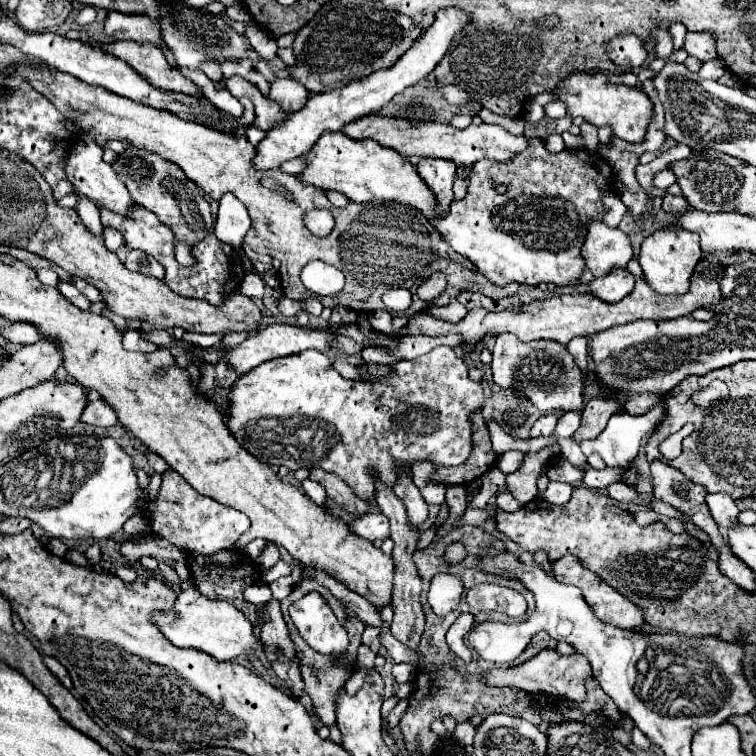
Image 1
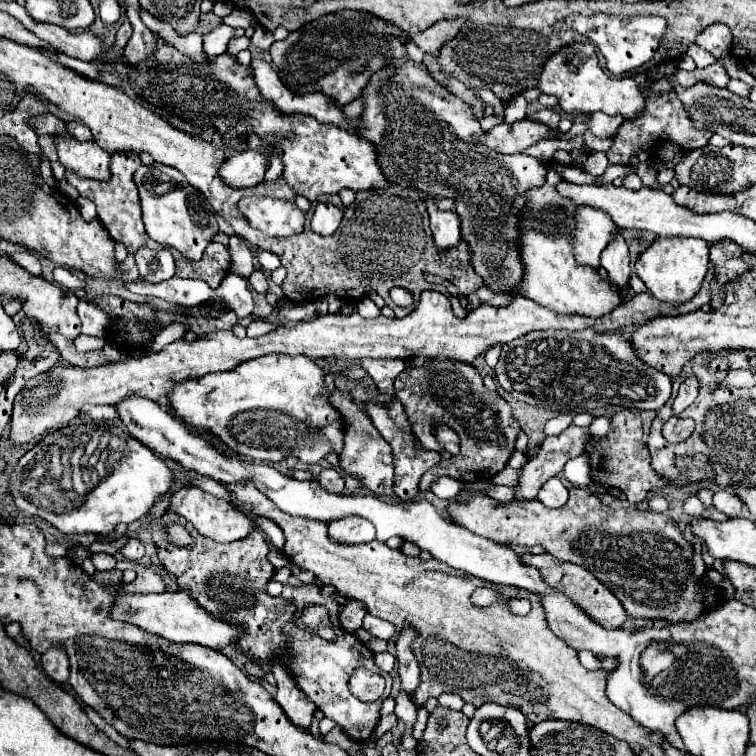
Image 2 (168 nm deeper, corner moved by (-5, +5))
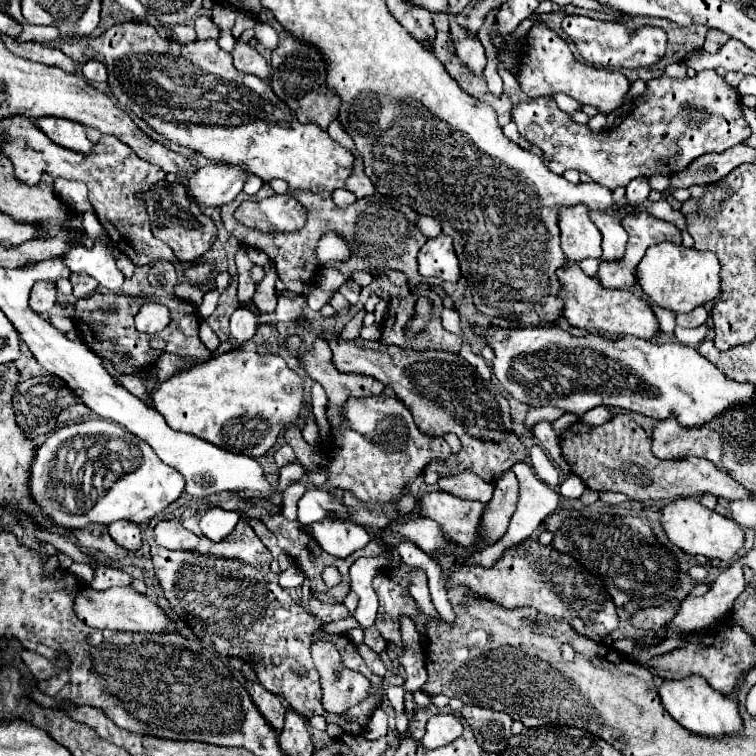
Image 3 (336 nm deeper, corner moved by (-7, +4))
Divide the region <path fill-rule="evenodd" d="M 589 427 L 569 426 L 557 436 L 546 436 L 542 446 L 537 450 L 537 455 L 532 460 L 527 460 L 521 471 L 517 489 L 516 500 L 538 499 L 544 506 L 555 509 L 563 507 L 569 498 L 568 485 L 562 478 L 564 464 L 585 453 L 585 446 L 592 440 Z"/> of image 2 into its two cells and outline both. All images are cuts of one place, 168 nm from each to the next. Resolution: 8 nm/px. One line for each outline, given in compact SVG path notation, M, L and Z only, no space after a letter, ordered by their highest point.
M569 426L557 436L546 436L542 446L537 450L537 455L532 460L527 460L521 471L521 476L517 489L515 489L516 500L534 500L540 488L548 479L562 476L564 464L585 453L585 446L592 440L589 427Z
M562 476L548 479L540 488L538 496L536 496L536 499L544 506L552 509L563 507L568 502L568 498L569 488Z

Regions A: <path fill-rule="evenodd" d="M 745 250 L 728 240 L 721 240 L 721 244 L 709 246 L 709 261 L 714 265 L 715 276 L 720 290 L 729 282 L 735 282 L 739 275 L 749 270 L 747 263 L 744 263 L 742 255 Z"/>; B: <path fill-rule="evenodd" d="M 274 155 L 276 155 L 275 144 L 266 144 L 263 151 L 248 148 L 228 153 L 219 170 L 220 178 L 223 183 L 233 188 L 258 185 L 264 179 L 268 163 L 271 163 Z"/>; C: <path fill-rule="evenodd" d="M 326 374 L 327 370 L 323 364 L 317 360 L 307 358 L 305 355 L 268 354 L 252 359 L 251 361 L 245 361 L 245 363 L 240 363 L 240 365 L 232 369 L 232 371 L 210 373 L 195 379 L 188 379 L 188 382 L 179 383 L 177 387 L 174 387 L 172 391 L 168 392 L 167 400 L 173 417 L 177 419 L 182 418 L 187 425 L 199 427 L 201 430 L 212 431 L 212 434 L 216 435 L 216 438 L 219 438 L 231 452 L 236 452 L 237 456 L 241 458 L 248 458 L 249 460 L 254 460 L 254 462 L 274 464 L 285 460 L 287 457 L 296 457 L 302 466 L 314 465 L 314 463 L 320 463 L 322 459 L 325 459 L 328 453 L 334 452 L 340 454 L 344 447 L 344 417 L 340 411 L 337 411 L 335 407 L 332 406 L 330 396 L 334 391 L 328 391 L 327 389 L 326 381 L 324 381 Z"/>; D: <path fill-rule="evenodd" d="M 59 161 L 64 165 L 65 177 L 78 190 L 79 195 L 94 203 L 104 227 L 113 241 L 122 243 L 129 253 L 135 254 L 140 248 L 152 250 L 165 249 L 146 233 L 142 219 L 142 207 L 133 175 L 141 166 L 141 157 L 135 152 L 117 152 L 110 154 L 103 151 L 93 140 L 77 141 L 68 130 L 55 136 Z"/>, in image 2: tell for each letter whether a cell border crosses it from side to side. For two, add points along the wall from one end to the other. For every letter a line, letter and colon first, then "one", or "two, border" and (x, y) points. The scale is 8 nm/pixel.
A: one
B: one
C: one
D: two, border (112, 154), (109, 162), (110, 177), (105, 181), (80, 177), (70, 170), (67, 171)

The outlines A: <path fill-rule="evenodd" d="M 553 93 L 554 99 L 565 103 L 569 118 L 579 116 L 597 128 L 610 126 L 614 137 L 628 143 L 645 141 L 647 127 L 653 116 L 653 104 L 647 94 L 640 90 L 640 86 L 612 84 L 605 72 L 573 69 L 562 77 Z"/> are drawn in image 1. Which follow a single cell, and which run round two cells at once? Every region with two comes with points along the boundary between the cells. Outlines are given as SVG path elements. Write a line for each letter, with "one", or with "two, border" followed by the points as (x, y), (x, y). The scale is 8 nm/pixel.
A: one

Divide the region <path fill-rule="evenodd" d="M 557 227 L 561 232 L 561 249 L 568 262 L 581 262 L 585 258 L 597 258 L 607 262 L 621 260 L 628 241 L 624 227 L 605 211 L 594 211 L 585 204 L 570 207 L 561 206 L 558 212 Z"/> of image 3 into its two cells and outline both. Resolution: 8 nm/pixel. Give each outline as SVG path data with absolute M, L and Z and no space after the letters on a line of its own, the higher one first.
M585 204L559 208L557 227L561 232L561 249L568 262L581 262L585 258L601 259L602 236L590 221L588 211Z
M589 209L588 217L596 225L602 236L603 253L601 260L607 262L621 260L628 241L628 234L624 227L617 223L612 215L607 215L605 211Z

